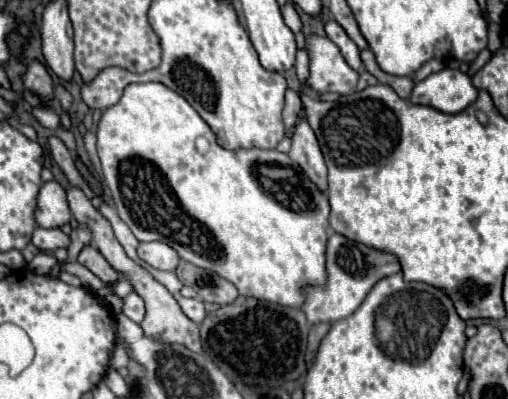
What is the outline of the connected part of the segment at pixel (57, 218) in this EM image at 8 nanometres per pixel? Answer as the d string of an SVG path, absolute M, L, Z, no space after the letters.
M56 180L42 184L38 192L34 218L40 228L60 228L62 224L70 222L72 216L62 184L58 184Z

